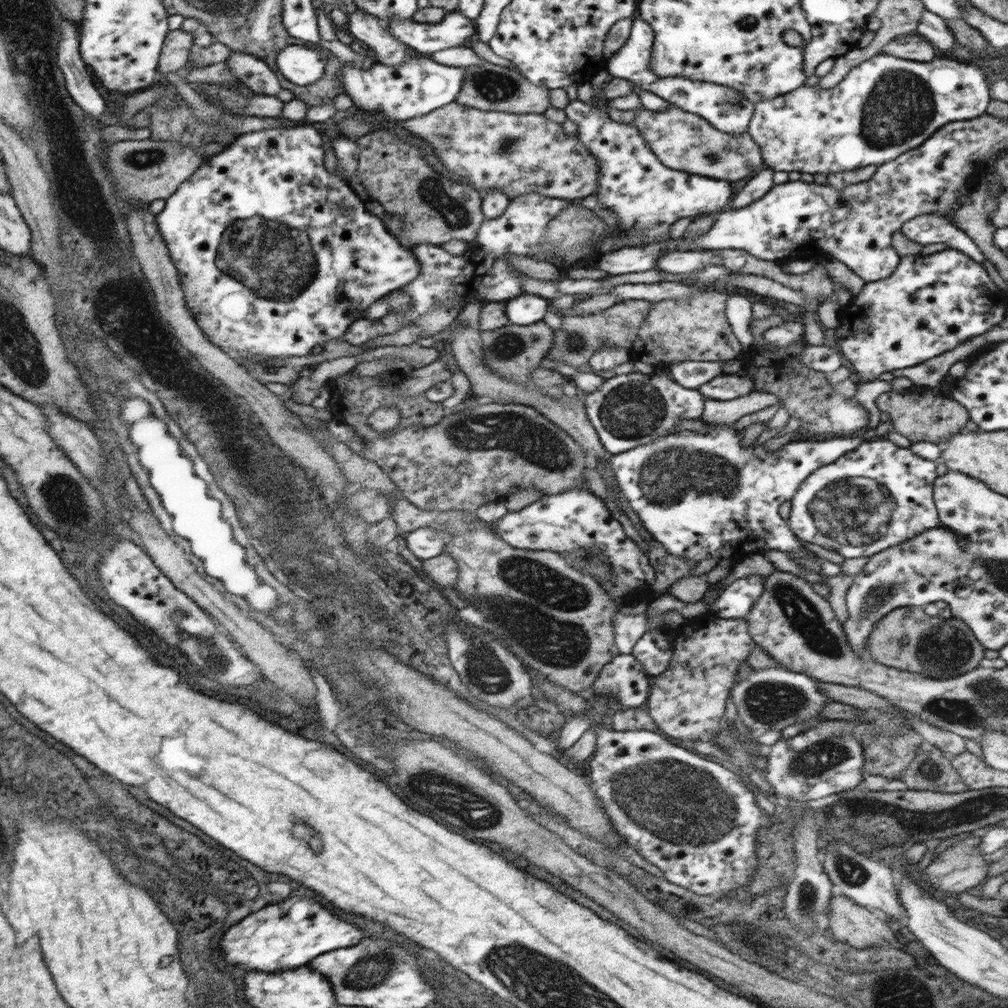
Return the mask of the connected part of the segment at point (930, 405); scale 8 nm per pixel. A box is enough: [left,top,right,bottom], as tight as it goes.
[875,390,969,445]

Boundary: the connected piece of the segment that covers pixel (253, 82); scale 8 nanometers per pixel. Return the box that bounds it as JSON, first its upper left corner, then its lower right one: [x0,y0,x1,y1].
[226,50,282,96]

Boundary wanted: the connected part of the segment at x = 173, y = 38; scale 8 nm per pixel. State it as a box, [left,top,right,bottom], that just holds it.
[158,29,194,73]

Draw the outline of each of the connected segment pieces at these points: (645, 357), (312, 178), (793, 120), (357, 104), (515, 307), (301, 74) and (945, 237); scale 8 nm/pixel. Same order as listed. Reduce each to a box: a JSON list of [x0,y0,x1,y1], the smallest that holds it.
[[630,290,744,368],[156,125,421,365],[747,52,990,175],[339,57,465,124],[506,292,550,326],[277,45,328,86],[900,214,984,263]]

